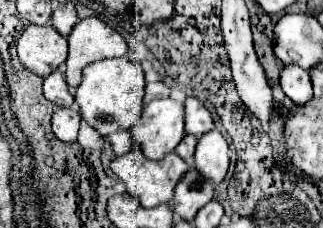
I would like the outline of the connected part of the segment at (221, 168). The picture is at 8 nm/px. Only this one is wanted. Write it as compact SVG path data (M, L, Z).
M218 129L202 135L194 153L194 169L208 177L212 183L222 183L230 165L228 143Z

